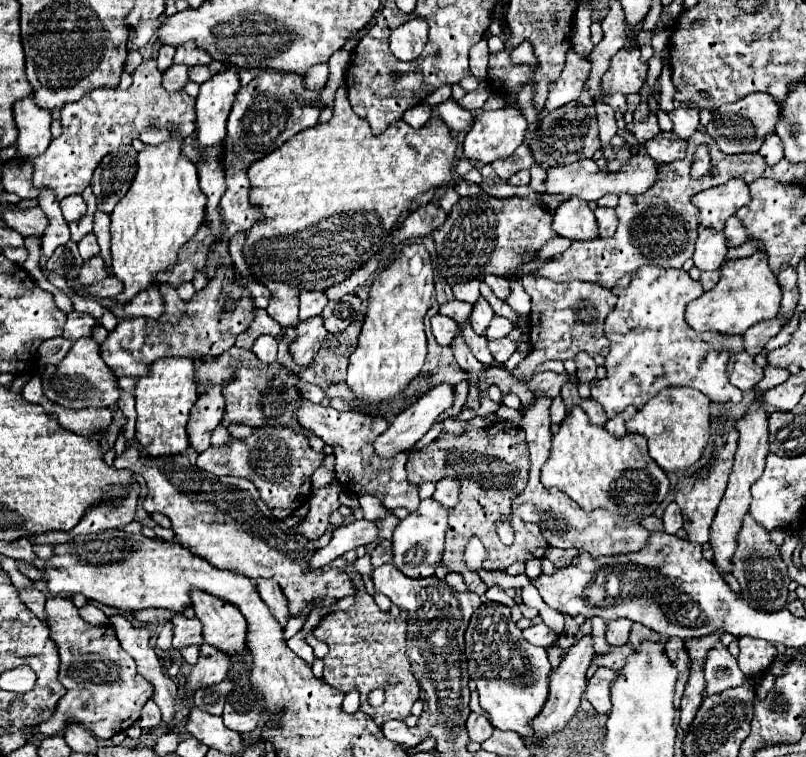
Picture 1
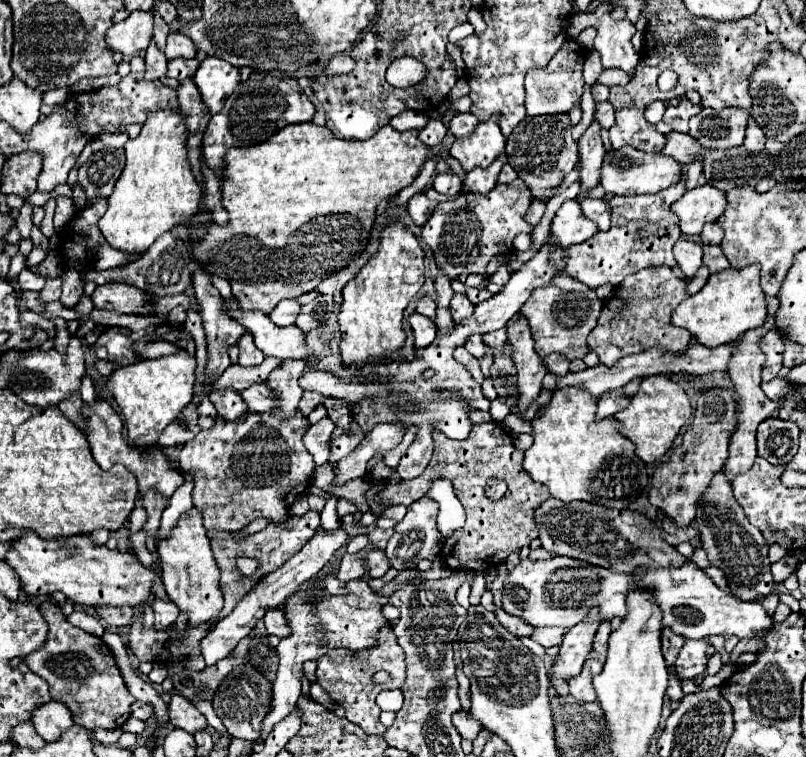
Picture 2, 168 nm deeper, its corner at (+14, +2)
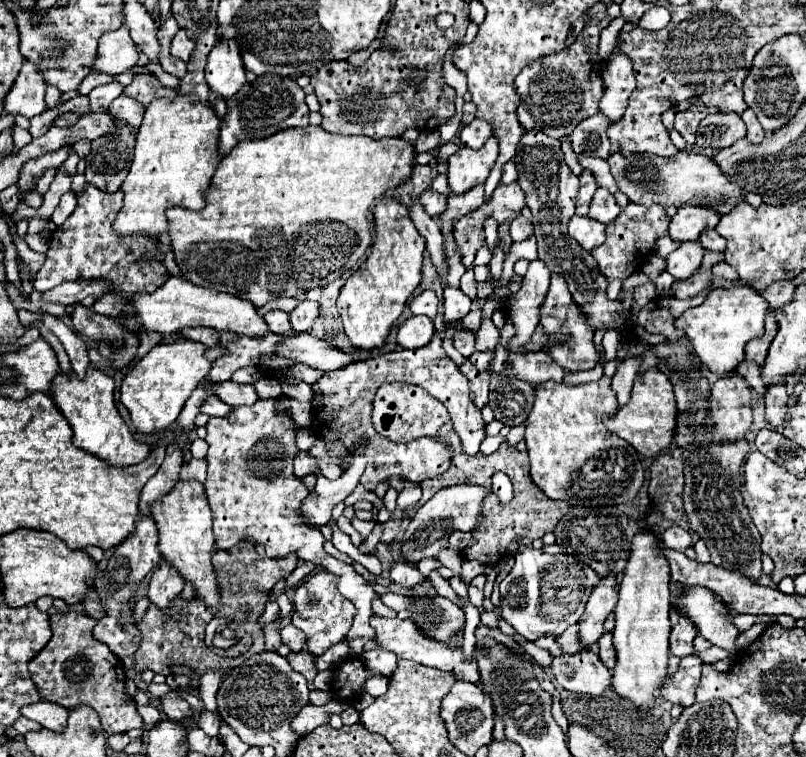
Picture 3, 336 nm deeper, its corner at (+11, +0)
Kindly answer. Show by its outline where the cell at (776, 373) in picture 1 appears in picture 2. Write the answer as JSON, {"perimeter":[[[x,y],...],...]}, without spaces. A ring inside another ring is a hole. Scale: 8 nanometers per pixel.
{"perimeter":[[[778,327],[768,329],[768,333],[760,339],[760,349],[766,355],[766,363],[762,369],[762,381],[770,381],[778,375],[778,371],[782,367],[784,343],[782,343],[782,333]]]}

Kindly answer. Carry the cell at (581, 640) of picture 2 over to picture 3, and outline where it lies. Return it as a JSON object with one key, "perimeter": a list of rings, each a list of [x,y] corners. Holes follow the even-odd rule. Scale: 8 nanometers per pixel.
{"perimeter":[[[611,573],[603,577],[597,583],[597,587],[593,587],[585,613],[579,619],[579,627],[581,627],[579,635],[585,645],[595,645],[595,641],[603,635],[603,621],[615,609],[617,599],[619,599],[617,581],[615,581],[615,575]]]}

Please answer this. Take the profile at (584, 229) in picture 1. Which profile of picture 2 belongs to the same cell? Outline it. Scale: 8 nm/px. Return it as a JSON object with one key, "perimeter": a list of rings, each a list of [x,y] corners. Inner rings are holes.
{"perimeter":[[[576,199],[562,203],[562,207],[554,215],[552,227],[550,227],[550,233],[558,239],[558,243],[562,247],[582,243],[582,241],[590,239],[590,235],[594,235],[596,231],[598,231],[598,227],[582,215],[582,209]]]}

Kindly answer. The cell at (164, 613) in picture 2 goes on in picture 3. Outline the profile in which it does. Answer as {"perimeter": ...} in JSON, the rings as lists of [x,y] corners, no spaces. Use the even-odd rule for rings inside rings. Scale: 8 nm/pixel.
{"perimeter":[[[161,561],[159,567],[153,571],[151,581],[149,581],[149,601],[155,603],[157,607],[169,607],[169,603],[183,591],[183,579],[169,567],[169,563]]]}

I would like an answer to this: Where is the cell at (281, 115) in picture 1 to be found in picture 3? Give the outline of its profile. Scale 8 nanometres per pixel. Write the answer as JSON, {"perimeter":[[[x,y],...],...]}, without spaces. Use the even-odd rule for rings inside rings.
{"perimeter":[[[263,75],[257,77],[253,83],[245,83],[245,87],[227,99],[227,115],[221,123],[221,137],[219,137],[219,153],[231,151],[243,139],[263,139],[271,137],[281,129],[291,127],[307,127],[309,125],[309,109],[305,105],[303,89],[291,77],[277,77],[277,75]]]}

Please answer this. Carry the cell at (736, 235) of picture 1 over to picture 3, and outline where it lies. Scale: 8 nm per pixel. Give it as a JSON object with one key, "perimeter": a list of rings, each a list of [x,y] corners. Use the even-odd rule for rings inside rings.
{"perimeter":[[[707,229],[701,233],[699,237],[701,245],[707,249],[707,251],[725,251],[725,239],[715,231],[715,229]]]}

